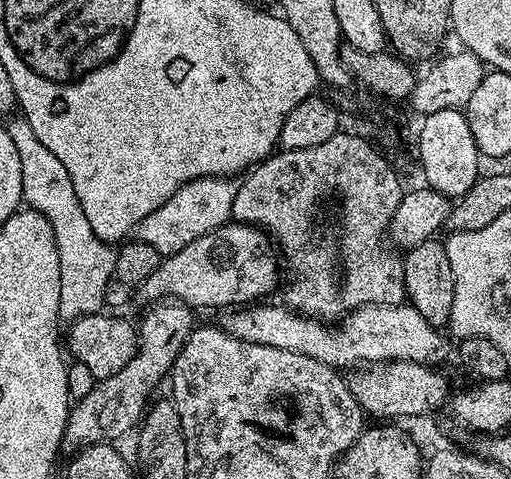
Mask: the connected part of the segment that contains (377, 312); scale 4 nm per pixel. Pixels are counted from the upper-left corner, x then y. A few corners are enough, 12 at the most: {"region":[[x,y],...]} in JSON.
{"region":[[410,304],[360,306],[337,330],[283,305],[236,308],[238,340],[333,368],[438,364],[448,342]]}

